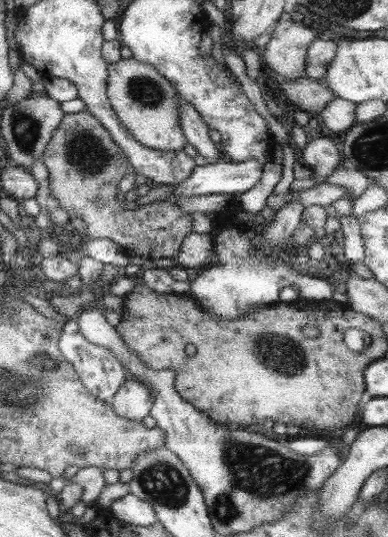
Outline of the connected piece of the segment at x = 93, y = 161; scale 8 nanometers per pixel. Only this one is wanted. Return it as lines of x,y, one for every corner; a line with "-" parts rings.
89,111
66,113
62,122
48,143
43,162
49,173
51,199
58,206
65,208
68,214
79,216
86,224
91,239
107,238
118,244
122,250
128,250
146,260
158,258
175,259
187,234
192,232
192,217
182,212
170,200
152,201
143,206
141,211
125,212
118,200
121,182
131,173
131,161
127,159
121,146
112,138
111,132

